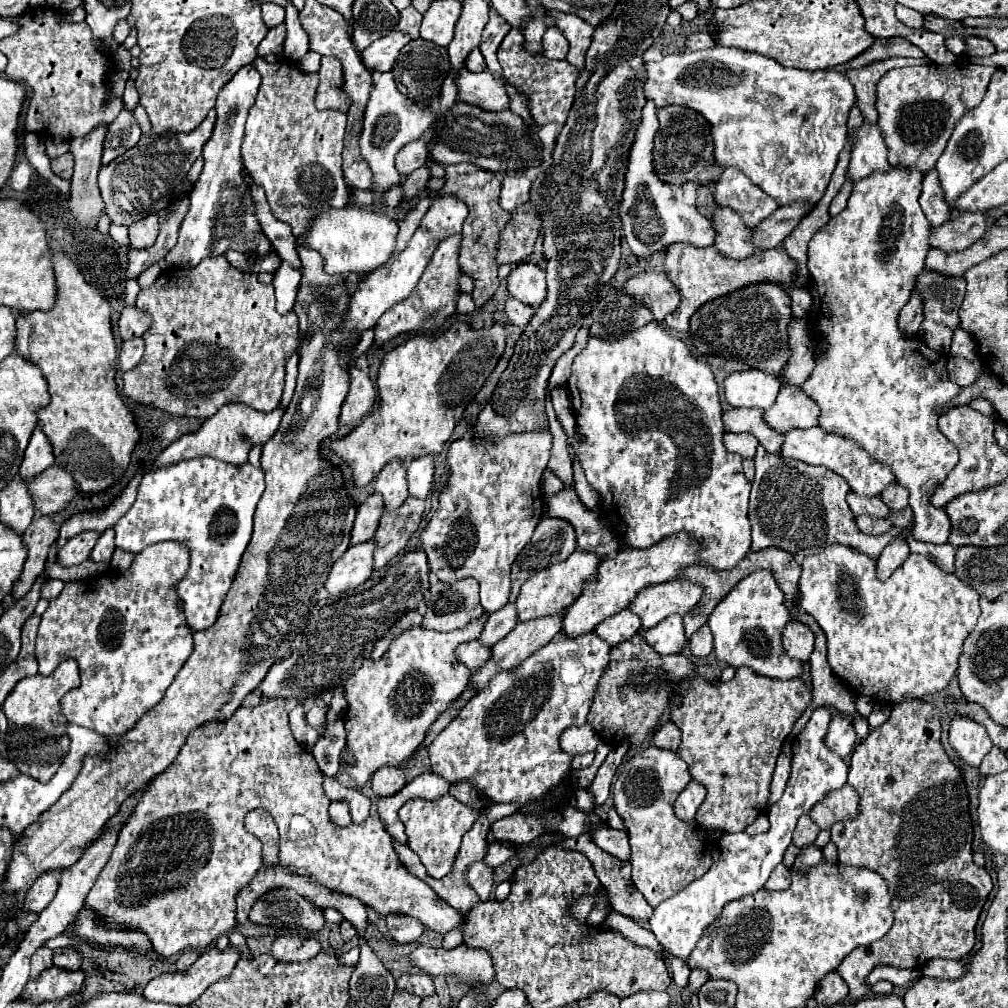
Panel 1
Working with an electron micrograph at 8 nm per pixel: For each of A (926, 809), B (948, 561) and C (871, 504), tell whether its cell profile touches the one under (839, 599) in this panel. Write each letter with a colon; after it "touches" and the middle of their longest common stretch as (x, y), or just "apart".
A: touches (908, 698)
B: touches (932, 562)
C: apart

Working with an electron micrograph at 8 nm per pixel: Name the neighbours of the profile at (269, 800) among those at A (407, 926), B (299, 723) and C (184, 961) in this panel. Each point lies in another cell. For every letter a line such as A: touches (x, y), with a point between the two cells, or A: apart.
A: touches (408, 916)
B: touches (293, 735)
C: touches (186, 949)

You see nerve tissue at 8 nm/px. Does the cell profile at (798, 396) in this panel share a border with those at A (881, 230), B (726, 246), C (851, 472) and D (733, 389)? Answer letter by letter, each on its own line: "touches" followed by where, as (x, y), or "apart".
A: touches (814, 402)
B: apart
C: touches (801, 428)
D: touches (776, 398)

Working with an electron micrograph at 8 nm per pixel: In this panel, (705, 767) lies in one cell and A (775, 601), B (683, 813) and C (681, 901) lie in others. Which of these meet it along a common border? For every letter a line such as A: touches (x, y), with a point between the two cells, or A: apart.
A: touches (766, 676)
B: touches (704, 797)
C: touches (734, 832)

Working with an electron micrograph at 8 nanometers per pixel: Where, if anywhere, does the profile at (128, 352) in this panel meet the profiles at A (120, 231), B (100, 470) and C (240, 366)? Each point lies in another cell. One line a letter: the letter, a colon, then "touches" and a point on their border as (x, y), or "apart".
A: apart
B: touches (117, 359)
C: touches (141, 358)

